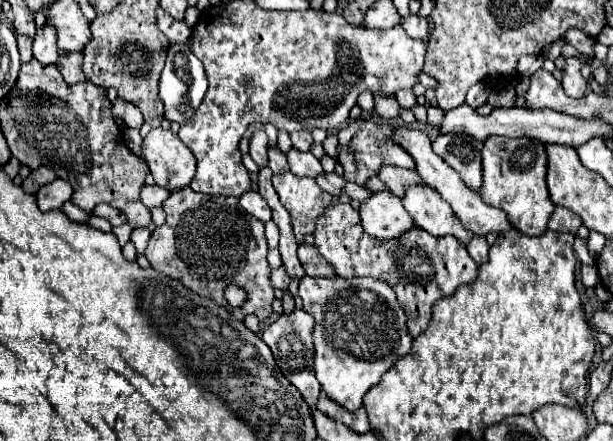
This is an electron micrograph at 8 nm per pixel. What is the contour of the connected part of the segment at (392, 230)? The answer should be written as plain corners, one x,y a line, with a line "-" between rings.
375,192
361,204
361,224
377,240
395,240
413,228
413,218
403,208
401,198
391,192

